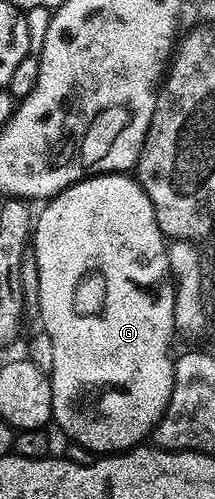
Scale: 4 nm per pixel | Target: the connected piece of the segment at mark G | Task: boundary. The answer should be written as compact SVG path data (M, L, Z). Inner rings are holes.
M102 174L90 176L70 188L65 188L58 196L52 197L44 205L41 213L36 213L35 227L31 233L31 244L36 249L39 268L39 294L35 303L41 308L40 327L51 338L55 353L53 371L48 373L53 387L53 420L74 444L81 444L94 454L116 454L128 452L131 448L144 445L152 437L153 429L163 417L171 402L173 389L174 353L173 348L173 311L175 310L175 287L173 277L169 274L169 244L166 236L159 230L151 198L141 189L141 185L129 174Z

